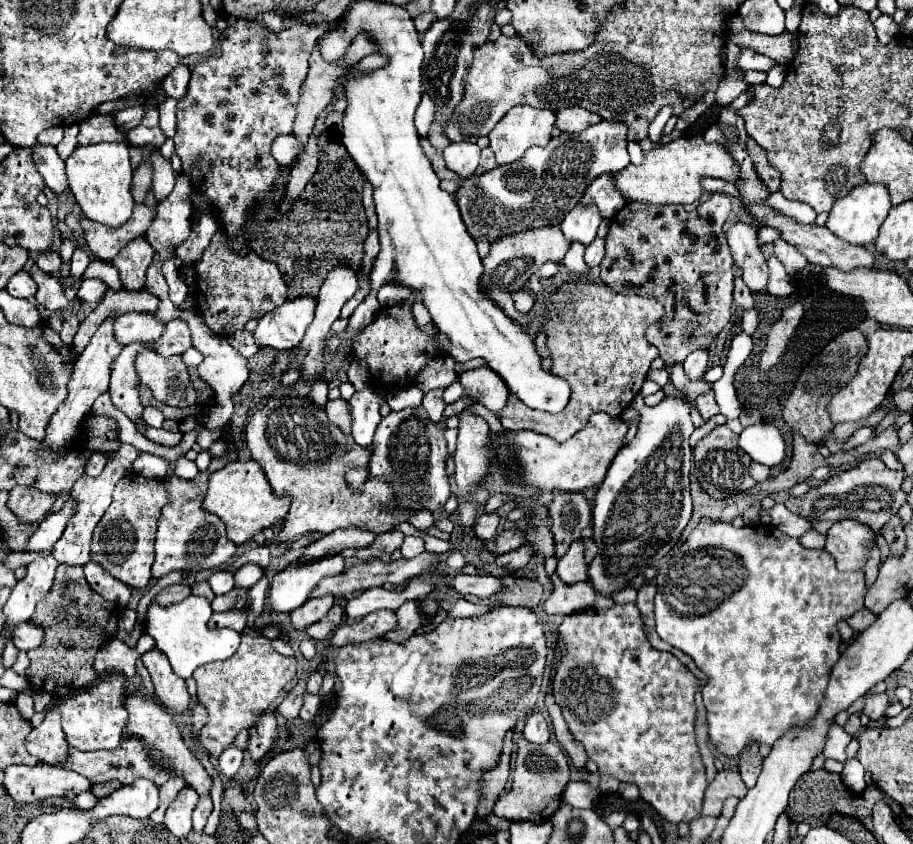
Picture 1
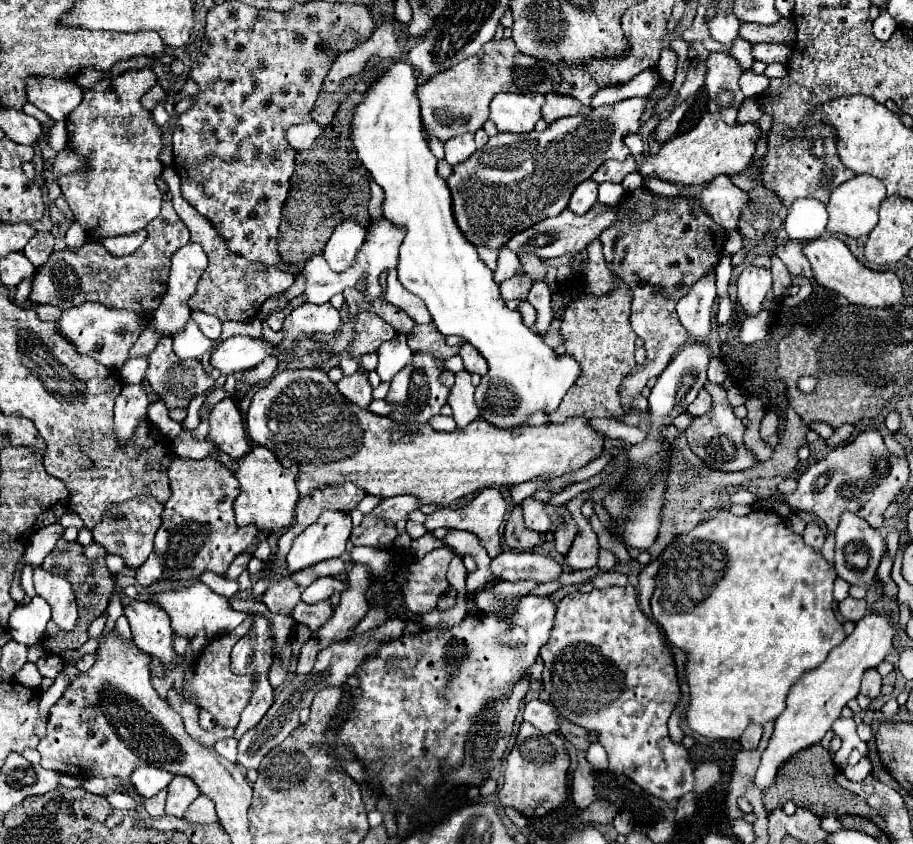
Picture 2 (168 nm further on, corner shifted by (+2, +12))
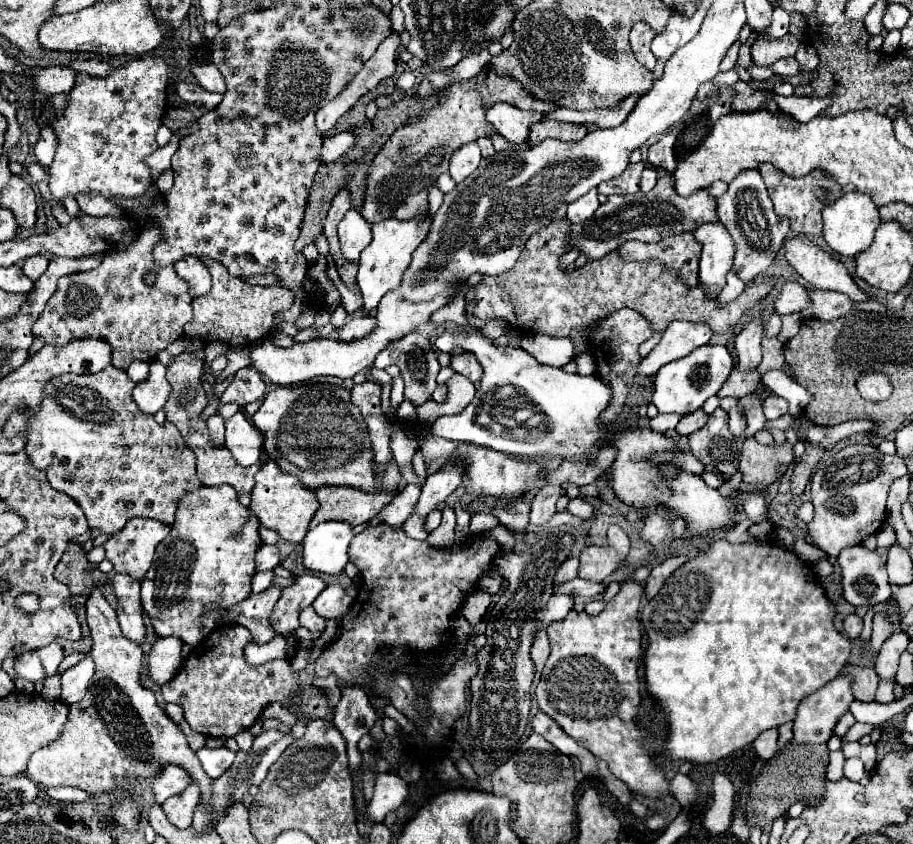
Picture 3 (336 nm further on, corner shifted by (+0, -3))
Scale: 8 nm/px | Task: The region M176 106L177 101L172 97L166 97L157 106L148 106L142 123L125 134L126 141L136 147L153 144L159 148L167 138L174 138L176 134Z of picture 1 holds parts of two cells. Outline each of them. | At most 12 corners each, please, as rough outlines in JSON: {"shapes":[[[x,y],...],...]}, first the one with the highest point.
{"shapes":[[[166,97],[156,106],[166,139],[176,134],[177,101]],[[148,106],[142,123],[125,134],[136,147],[166,142],[157,107]]]}

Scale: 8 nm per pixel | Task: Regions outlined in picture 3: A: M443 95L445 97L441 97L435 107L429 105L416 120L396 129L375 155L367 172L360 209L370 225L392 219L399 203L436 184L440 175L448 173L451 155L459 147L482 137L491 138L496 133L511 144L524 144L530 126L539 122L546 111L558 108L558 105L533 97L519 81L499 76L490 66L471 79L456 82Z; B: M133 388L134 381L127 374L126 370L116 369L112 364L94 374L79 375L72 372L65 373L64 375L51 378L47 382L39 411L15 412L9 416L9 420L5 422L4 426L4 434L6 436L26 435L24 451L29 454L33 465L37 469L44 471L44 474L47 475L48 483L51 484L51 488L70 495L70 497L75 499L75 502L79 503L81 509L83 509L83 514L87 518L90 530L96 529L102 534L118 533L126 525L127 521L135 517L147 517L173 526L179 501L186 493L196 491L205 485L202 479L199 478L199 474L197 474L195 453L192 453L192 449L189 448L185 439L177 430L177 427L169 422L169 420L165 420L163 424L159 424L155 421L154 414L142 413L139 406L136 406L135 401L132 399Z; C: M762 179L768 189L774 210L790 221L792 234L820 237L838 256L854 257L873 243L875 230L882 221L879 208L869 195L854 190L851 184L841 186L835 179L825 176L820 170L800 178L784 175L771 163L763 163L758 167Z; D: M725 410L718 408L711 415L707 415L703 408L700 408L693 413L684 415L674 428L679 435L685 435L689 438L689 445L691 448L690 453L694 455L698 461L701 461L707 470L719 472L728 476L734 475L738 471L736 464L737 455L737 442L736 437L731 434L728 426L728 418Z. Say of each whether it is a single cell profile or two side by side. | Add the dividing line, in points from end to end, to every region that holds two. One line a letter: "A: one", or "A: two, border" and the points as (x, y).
A: two, border (543, 113), (503, 101), (495, 102), (486, 111), (485, 117), (497, 132)
B: one
C: two, border (853, 191), (844, 192), (821, 211), (822, 234)
D: two, border (708, 415), (704, 425), (687, 435)

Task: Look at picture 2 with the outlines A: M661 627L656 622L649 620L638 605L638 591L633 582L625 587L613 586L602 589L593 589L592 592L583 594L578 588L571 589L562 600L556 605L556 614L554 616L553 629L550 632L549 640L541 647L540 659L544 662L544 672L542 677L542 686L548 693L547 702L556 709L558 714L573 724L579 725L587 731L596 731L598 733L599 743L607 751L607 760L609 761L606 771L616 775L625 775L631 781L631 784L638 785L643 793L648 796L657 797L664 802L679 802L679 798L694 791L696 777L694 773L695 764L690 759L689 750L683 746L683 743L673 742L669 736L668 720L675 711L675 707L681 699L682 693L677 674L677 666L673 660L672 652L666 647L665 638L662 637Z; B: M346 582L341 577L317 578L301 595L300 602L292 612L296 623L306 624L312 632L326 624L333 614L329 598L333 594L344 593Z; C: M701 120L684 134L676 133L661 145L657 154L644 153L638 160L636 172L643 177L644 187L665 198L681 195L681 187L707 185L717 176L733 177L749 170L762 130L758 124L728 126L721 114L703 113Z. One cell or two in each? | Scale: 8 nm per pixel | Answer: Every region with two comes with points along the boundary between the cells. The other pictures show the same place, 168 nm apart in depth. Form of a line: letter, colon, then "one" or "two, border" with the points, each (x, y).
A: one
B: two, border (328, 599), (322, 599), (315, 603), (300, 601)
C: two, border (643, 179), (645, 177), (657, 177), (665, 181), (675, 182), (681, 186)

